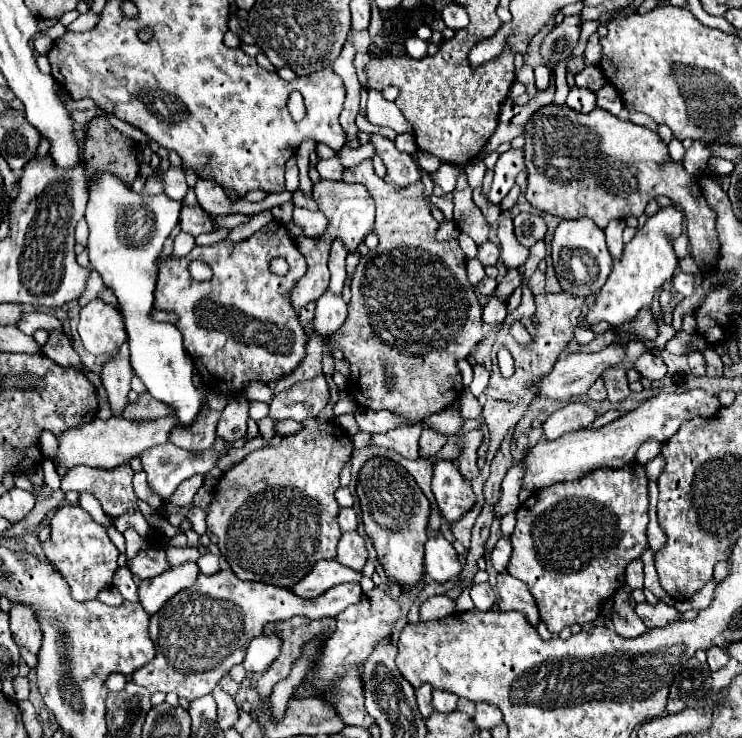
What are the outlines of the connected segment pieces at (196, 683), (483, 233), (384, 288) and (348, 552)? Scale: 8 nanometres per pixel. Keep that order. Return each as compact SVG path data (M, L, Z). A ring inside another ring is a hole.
M222 569L216 575L200 573L194 587L180 591L150 617L150 637L156 645L156 657L134 671L132 679L150 693L174 691L188 701L210 695L220 679L244 661L246 647L262 633L266 623L294 615L306 615L310 619L336 617L348 605L358 603L362 595L360 583L340 583L320 597L306 601L284 587L240 581L230 569Z
M466 187L462 191L454 191L454 223L466 235L470 235L476 245L488 241L490 225L484 219L478 205L472 201L472 189Z
M370 159L362 161L360 165L356 165L356 167L352 167L352 169L346 169L344 175L342 175L342 181L346 181L346 183L362 183L362 185L368 189L368 193L374 197L374 201L376 201L376 223L374 223L372 233L378 235L378 241L380 241L380 243L378 243L378 247L376 247L374 251L370 251L368 255L360 257L360 261L358 261L358 265L356 265L356 271L354 271L354 277L352 277L352 299L350 299L350 303L348 303L348 317L346 317L344 325L340 327L340 331L334 331L332 335L328 335L328 337L324 339L324 345L326 345L328 349L332 349L332 351L334 351L334 349L340 349L340 351L344 353L344 359L350 363L348 389L352 391L352 395L354 395L354 399L356 399L356 403L358 403L360 407L366 407L366 409L373 411L390 409L390 411L394 411L394 413L398 413L398 415L408 417L410 421L420 421L420 419L424 419L424 417L430 417L432 413L438 413L438 411L446 409L448 405L456 403L456 399L460 397L460 393L462 393L464 387L462 387L462 375L460 375L460 369L456 367L456 363L458 363L460 359L466 359L466 357L470 355L472 347L484 339L484 333L482 333L482 305L480 305L478 299L476 299L474 287L468 283L468 277L466 277L466 257L464 257L464 253L462 253L458 241L456 241L456 239L450 239L450 241L442 241L442 243L440 243L440 241L436 239L436 231L438 231L440 225L438 225L438 221L432 217L430 205L428 205L428 201L424 199L424 185L422 185L422 181L416 181L416 183L412 183L412 185L408 185L408 187L396 191L392 183L380 179L380 177L374 173ZM386 373L390 373L390 375L394 377L394 385L392 385L392 387L386 387Z
M352 531L352 533L344 533L338 541L338 553L336 553L336 561L344 567L350 567L354 571L362 571L364 563L366 563L366 547L364 547L364 539Z

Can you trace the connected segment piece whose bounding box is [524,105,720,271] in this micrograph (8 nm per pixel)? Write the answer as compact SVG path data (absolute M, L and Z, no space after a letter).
M548 105L536 111L526 123L526 199L532 207L556 215L560 219L590 217L604 229L614 219L630 215L640 217L654 197L670 197L686 217L692 257L702 271L714 267L718 259L716 213L710 209L698 189L696 177L688 175L682 165L674 163L668 147L658 133L612 117L604 109L578 113L570 107Z

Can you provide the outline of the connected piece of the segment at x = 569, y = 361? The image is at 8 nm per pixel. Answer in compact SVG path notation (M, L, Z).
M608 345L606 349L598 351L598 353L570 353L566 357L560 357L556 361L556 365L552 367L552 371L548 375L542 377L542 381L538 383L538 391L542 395L548 395L552 399L558 399L558 401L572 401L576 397L582 397L586 395L586 391L590 389L590 385L608 369L608 367L614 367L618 363L622 363L626 359L626 345Z

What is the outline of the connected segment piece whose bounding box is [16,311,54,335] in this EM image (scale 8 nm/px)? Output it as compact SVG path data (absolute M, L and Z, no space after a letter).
M22 313L22 319L20 323L16 325L20 331L24 331L26 335L32 335L36 329L46 329L46 323L50 323L50 317L54 315L48 315L48 313Z

